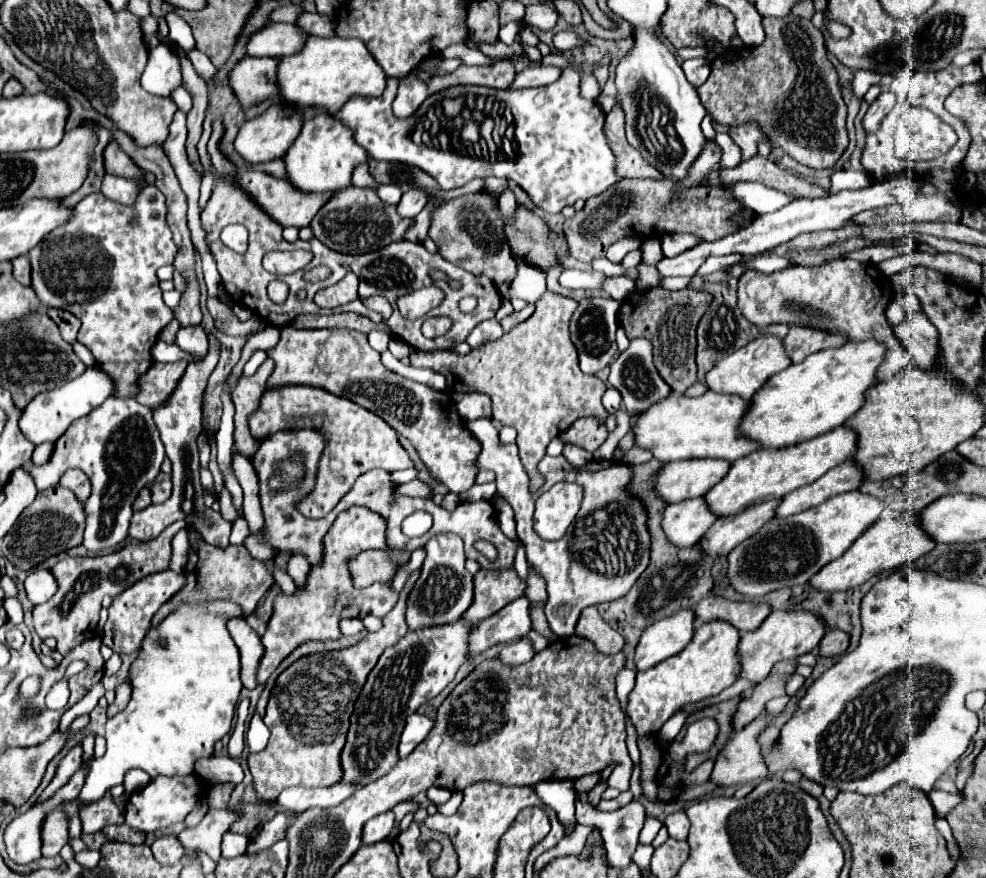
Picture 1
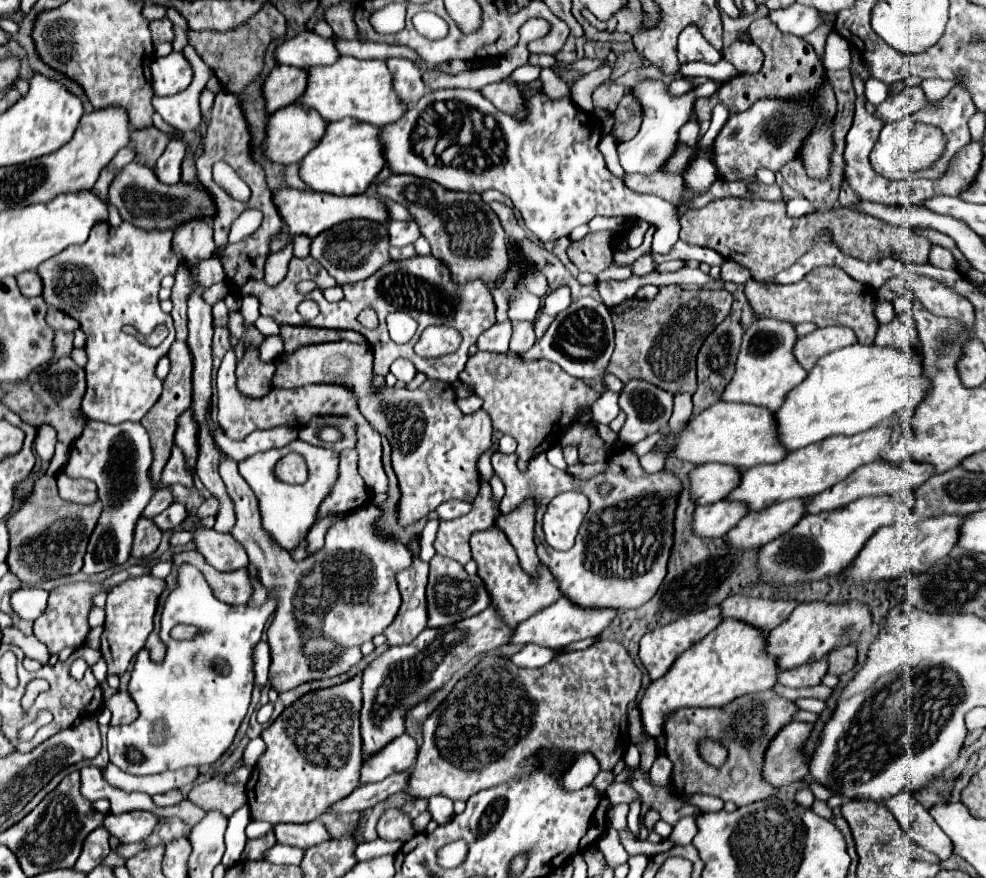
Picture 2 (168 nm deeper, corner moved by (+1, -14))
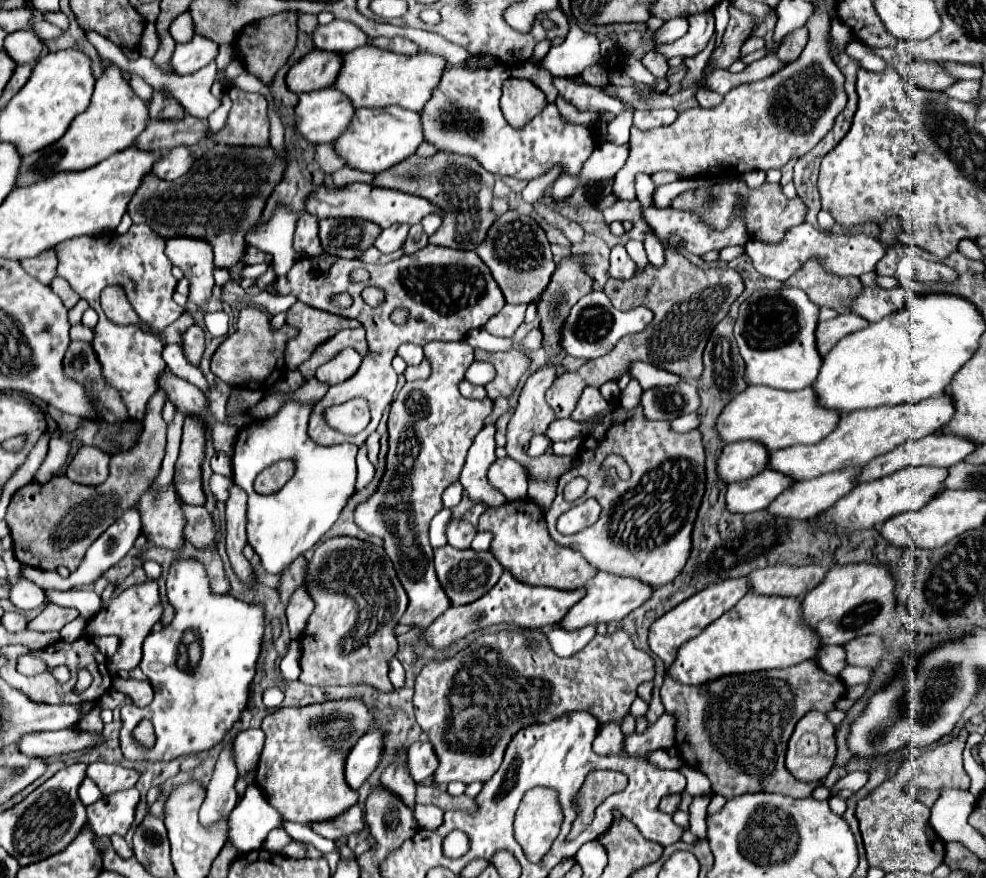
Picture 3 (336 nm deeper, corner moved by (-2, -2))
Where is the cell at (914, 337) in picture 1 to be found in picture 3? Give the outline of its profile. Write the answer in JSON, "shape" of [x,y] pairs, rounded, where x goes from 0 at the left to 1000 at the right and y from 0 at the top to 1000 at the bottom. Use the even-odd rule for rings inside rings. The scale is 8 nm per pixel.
{"shape":[[[874,326],[872,335],[866,339],[862,355],[878,362],[880,367],[890,367],[892,362],[901,360],[909,351],[915,351],[919,342],[917,328],[897,330],[892,326]]]}

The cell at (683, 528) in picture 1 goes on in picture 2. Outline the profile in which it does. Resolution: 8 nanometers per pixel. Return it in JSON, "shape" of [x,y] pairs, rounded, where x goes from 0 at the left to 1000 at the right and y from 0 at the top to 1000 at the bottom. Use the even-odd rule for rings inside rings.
{"shape":[[[727,572],[719,576],[707,576],[701,592],[701,606],[707,613],[731,613],[758,585],[756,574]]]}

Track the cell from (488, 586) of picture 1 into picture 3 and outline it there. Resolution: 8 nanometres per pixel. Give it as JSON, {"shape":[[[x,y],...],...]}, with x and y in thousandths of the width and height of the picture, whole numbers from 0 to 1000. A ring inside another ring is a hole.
{"shape":[[[527,567],[505,579],[495,579],[487,588],[485,604],[497,604],[501,608],[497,626],[501,629],[501,633],[505,633],[507,642],[511,647],[517,647],[521,658],[529,661],[531,665],[584,672],[592,670],[594,663],[598,663],[606,651],[590,636],[588,629],[560,615],[554,601],[552,581],[540,567]]]}

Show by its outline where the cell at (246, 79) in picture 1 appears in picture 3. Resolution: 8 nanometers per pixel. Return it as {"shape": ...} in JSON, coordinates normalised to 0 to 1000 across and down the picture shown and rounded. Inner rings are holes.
{"shape":[[[316,57],[292,82],[292,100],[296,105],[318,105],[339,96],[347,77],[345,59]]]}

